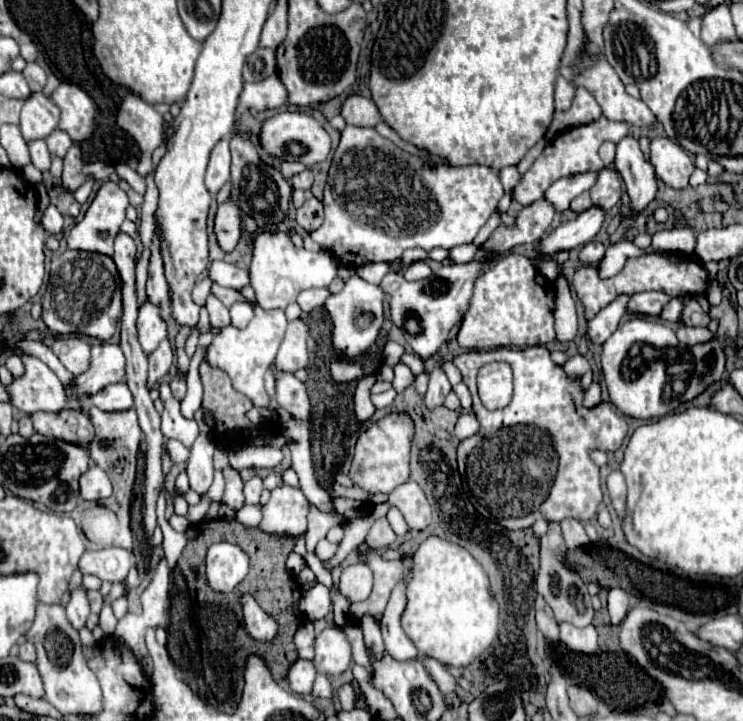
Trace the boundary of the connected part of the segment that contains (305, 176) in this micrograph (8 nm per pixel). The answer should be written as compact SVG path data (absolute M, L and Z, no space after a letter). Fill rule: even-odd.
M305 169L303 173L293 175L289 181L291 181L293 189L311 189L311 185L313 185L313 173L309 169Z

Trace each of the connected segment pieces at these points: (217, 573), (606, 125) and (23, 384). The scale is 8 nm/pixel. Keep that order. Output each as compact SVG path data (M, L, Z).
M213 543L207 551L207 579L215 591L233 591L249 571L249 557L237 551L223 551L221 543Z
M601 117L593 123L587 123L587 125L579 125L575 129L567 129L567 133L561 133L543 149L539 159L535 159L531 169L521 177L521 181L517 183L517 187L513 191L513 199L519 201L521 205L531 205L531 201L537 201L547 191L547 187L561 177L585 173L585 171L601 171L603 163L597 155L599 145L609 139L623 139L627 135L627 131L629 131L629 127L625 123L615 123L605 117Z
M23 355L21 359L25 367L23 377L17 377L9 385L5 385L13 407L27 415L33 415L37 411L81 409L81 403L65 395L61 381L43 361L31 355Z

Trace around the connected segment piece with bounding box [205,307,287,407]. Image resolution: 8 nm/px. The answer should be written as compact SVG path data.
M255 307L255 317L245 329L237 329L237 327L229 325L213 337L213 343L205 349L205 361L211 367L227 371L235 389L241 391L243 395L247 395L253 401L253 405L267 407L269 397L263 387L263 375L277 355L277 349L285 335L285 327L287 327L287 319L281 309L265 311L261 307Z

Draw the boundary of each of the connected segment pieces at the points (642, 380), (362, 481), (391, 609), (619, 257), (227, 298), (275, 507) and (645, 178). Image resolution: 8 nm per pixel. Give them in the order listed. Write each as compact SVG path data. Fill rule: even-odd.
M631 317L625 321L603 343L601 353L601 367L611 403L623 415L637 419L663 417L675 411L681 403L695 399L711 383L723 379L725 361L725 349L717 337L693 347L681 347L675 331L649 317Z
M395 411L379 421L371 423L357 439L353 463L349 469L349 477L353 481L353 487L361 487L363 491L375 495L375 493L391 493L397 485L409 479L409 453L411 443L415 435L415 425L409 413Z
M401 581L393 589L391 599L387 603L387 609L383 613L383 621L381 621L381 633L385 639L385 649L397 661L409 661L409 659L421 657L419 651L415 649L413 641L403 633L403 627L401 627L401 613L405 609L403 589L405 589L405 581Z
M621 239L617 243L611 243L605 251L605 257L601 259L601 263L597 267L597 275L601 279L609 279L623 269L623 265L629 257L639 257L639 255L645 255L643 249L635 247L629 239Z
M217 283L211 285L211 293L213 293L223 305L227 305L227 307L231 307L235 301L245 301L245 297L243 297L239 291L235 291L235 289L227 289L227 287L221 287L221 285L217 285Z
M289 485L277 487L277 489L273 489L269 503L263 505L263 509L261 509L263 517L261 517L259 529L265 533L287 533L287 535L297 537L299 533L303 533L307 529L307 505L309 505L307 497L299 489L293 489Z
M625 137L617 143L615 169L627 185L631 213L641 213L657 195L657 177L653 165L643 157L637 139Z

